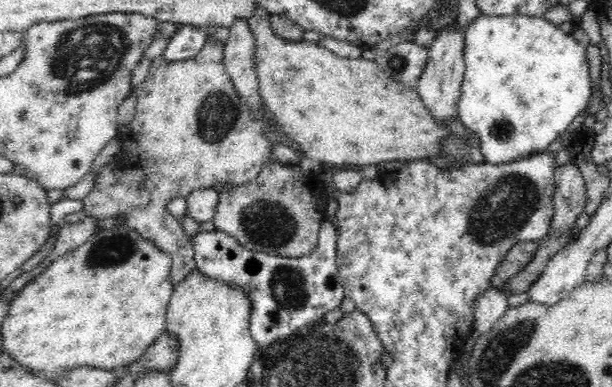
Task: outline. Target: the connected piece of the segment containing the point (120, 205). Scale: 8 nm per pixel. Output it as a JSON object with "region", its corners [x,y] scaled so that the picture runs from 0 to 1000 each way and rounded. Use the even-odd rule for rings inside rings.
{"region":[[[358,103],[337,106],[332,127],[309,152],[273,160],[266,145],[260,145],[260,152],[252,152],[247,160],[240,199],[234,212],[234,220],[224,235],[224,271],[217,310],[208,323],[193,323],[191,331],[191,362],[201,382],[201,395],[191,401],[178,426],[172,426],[168,437],[158,447],[158,463],[155,463],[154,483],[149,496],[134,517],[136,519],[136,550],[149,563],[175,566],[175,563],[194,563],[196,558],[204,568],[198,568],[196,584],[212,587],[227,599],[237,618],[248,618],[253,638],[258,638],[263,649],[275,654],[279,661],[279,734],[292,736],[296,726],[301,726],[315,700],[320,695],[317,672],[317,643],[314,630],[314,615],[299,594],[299,584],[288,563],[283,563],[278,548],[273,543],[275,522],[283,512],[306,512],[319,488],[338,488],[350,483],[351,475],[374,473],[374,475],[397,475],[417,468],[428,442],[430,432],[441,416],[446,416],[446,398],[443,385],[453,367],[440,362],[440,354],[433,351],[431,318],[436,315],[433,300],[426,307],[415,307],[412,302],[412,287],[408,276],[392,253],[392,245],[386,238],[382,220],[374,204],[374,191],[368,183],[363,165],[364,124],[368,114],[363,114]]]}

